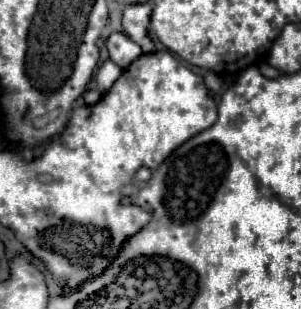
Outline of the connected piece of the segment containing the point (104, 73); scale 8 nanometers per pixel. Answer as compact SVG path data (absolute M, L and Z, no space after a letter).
M105 61L105 63L99 67L97 75L95 75L99 93L107 93L107 91L113 87L113 83L119 79L119 75L121 75L121 67L115 65L113 61Z

